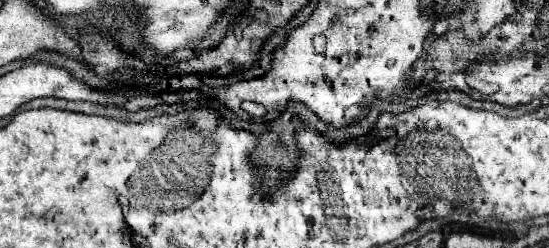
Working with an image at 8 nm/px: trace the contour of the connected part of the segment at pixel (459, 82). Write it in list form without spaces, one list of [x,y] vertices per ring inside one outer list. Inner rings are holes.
[[[457,72],[457,74],[451,74],[451,76],[445,80],[445,90],[463,90],[463,92],[471,94],[473,98],[481,98],[481,94],[479,94],[479,92],[471,90],[471,88],[467,86],[467,82],[465,82],[465,76],[463,76],[461,72]]]

